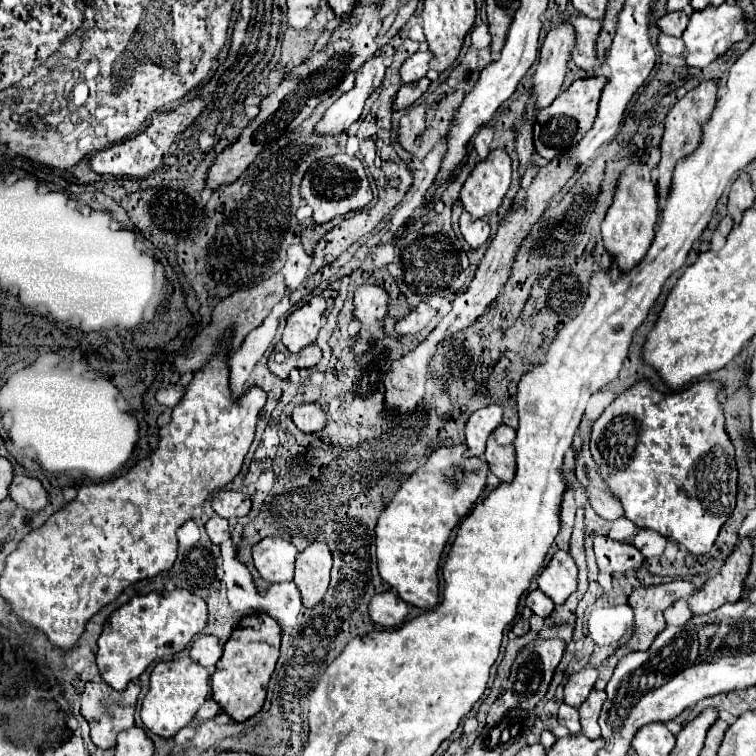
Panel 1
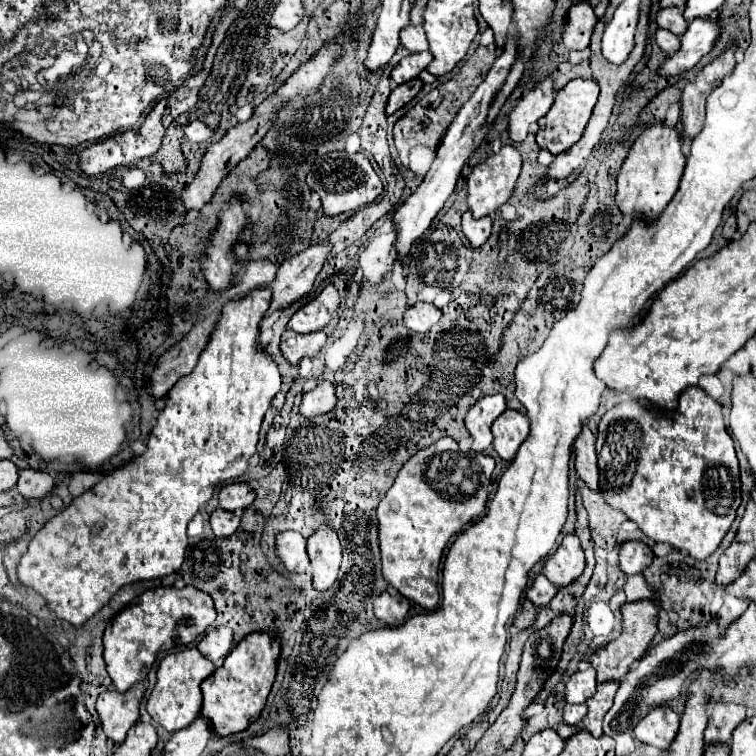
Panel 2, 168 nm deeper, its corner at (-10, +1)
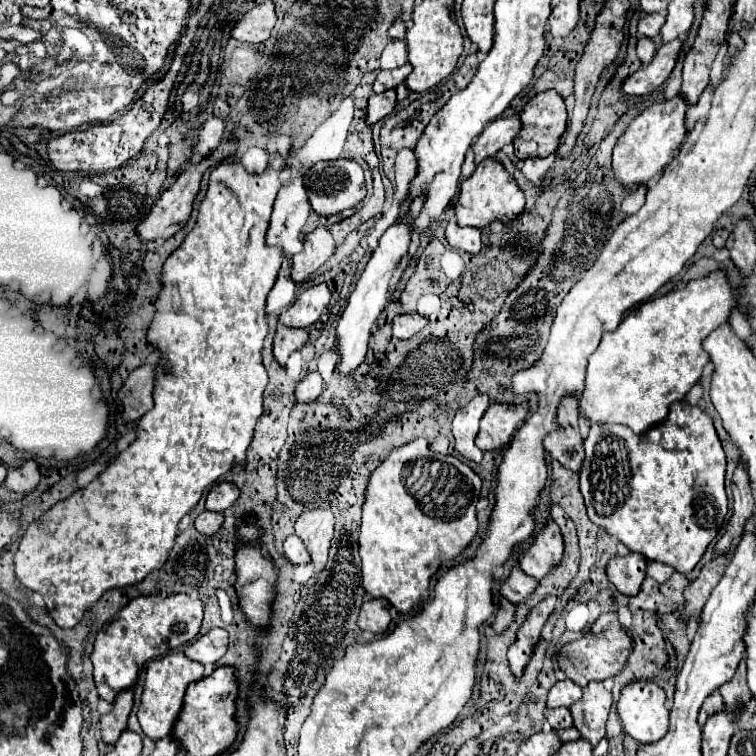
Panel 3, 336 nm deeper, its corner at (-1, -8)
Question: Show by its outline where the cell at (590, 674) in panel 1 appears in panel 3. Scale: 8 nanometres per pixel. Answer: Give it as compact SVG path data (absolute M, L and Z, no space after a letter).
M563 680L557 682L551 690L549 690L549 698L547 698L547 706L549 708L571 708L575 702L579 702L583 696L583 690L573 682L573 680Z

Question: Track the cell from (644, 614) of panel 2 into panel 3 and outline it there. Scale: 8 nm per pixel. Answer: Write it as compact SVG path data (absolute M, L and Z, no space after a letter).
M605 612L597 618L597 622L591 626L585 638L569 642L559 650L559 668L579 686L587 686L593 680L603 682L605 678L617 676L623 670L633 652L633 646L635 642L621 626L617 612Z

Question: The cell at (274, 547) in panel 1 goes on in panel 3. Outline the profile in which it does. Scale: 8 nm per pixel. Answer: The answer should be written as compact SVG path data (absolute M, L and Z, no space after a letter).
M295 534L285 540L285 544L283 544L283 554L285 554L285 558L287 558L291 564L295 564L295 566L309 562L309 554L307 554L303 542L301 542Z

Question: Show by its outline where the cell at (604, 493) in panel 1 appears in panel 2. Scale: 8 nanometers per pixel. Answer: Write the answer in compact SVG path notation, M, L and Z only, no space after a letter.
M584 425L582 433L574 439L574 465L576 465L576 473L582 481L586 481L586 485L592 491L598 491L598 465L596 465L596 451L594 451L594 441L596 437L592 435L592 431Z

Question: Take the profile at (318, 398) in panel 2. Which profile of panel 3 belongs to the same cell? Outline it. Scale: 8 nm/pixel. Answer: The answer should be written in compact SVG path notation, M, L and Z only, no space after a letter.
M311 372L305 376L303 382L297 384L295 388L295 398L299 404L313 404L323 392L323 378L319 372Z

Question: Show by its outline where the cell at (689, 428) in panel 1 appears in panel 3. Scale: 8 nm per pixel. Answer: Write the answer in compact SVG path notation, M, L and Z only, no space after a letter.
M681 400L671 404L669 416L661 424L642 435L621 424L593 424L585 438L581 494L589 518L611 536L619 538L631 552L639 552L647 560L663 562L681 574L689 574L727 516L725 452L713 428L713 420L697 406Z

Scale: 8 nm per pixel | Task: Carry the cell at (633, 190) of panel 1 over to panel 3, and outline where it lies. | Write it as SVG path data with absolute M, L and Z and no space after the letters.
M681 96L659 102L649 108L645 108L625 130L625 134L617 140L613 148L613 174L623 186L641 186L649 184L651 180L657 180L669 162L675 158L675 152L679 150L683 138L685 138L685 118L687 106Z

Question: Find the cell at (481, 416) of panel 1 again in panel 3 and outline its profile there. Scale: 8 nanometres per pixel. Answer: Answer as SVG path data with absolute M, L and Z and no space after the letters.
M479 394L465 408L459 408L453 418L455 450L473 462L479 462L483 458L483 452L475 446L475 436L479 432L479 422L487 412L489 404L491 404L489 396Z

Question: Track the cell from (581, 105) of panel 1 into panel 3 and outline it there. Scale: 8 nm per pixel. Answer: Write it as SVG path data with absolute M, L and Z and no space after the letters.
M547 90L537 94L521 112L521 120L523 120L523 128L515 138L515 156L517 158L525 158L525 156L537 156L537 158L547 158L549 154L557 152L561 136L567 130L567 110L565 110L565 98L555 92L555 90Z

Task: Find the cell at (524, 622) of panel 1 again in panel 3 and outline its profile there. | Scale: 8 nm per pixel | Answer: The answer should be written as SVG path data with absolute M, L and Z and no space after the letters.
M501 598L501 600L499 600L499 610L497 610L495 620L493 620L493 624L491 624L493 632L495 632L495 634L503 634L503 632L511 626L513 620L515 620L515 606L509 604L505 598Z

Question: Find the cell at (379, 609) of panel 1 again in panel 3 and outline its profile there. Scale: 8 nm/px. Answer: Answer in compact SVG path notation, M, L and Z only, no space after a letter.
M381 598L367 600L359 612L359 628L371 630L375 634L387 632L391 624L391 604Z

